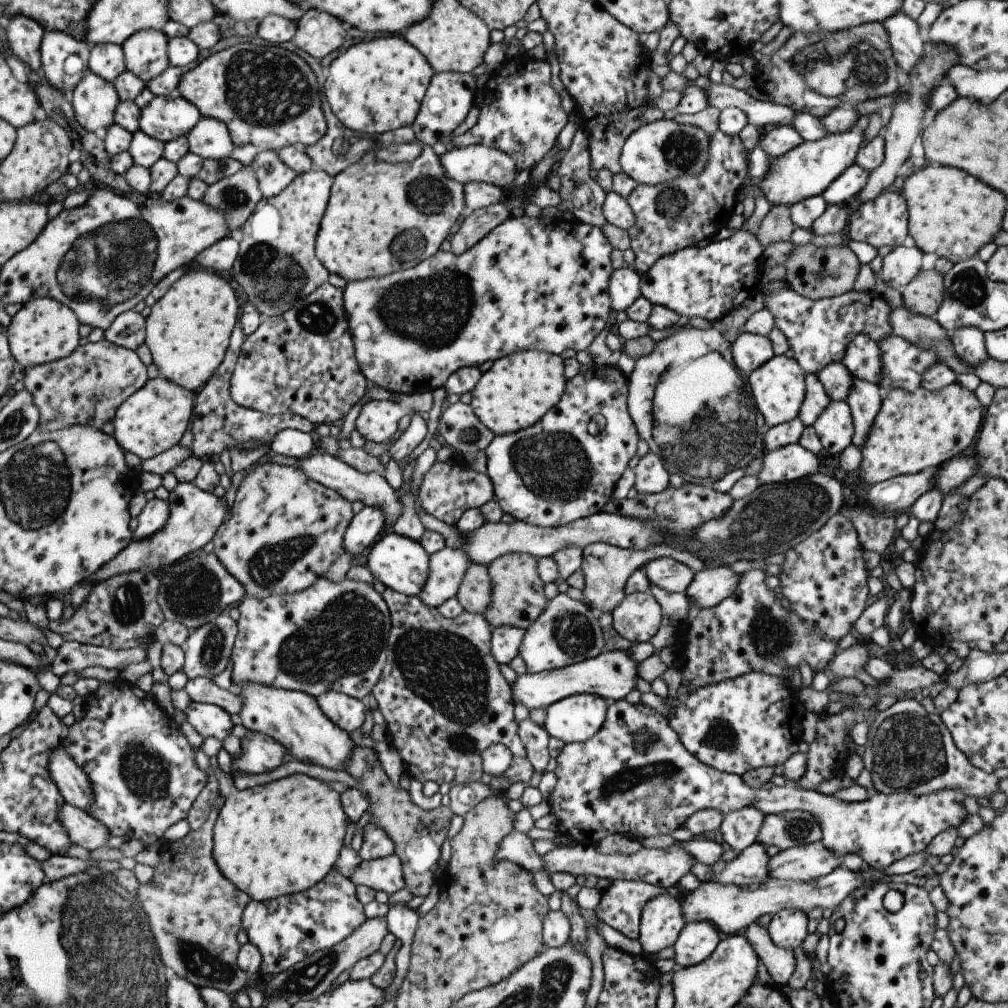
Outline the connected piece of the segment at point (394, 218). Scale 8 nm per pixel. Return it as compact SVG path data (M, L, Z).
M423 144L419 156L411 162L357 162L332 178L328 202L314 241L315 257L328 274L340 276L346 282L386 276L401 268L413 268L413 264L437 252L464 207L463 185L443 174L437 158L432 148Z

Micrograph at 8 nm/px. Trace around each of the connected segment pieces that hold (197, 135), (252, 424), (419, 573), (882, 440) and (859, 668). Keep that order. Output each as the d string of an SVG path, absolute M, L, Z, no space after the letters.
M203 116L187 132L186 140L188 152L203 160L228 158L234 146L223 122Z
M240 325L233 328L224 358L217 366L214 374L205 382L205 385L194 394L192 418L189 428L193 434L190 452L192 456L202 457L221 452L231 444L241 444L249 440L261 440L261 442L273 441L273 438L284 429L294 429L304 434L314 434L315 426L309 420L295 414L284 413L281 415L267 415L253 409L247 409L233 403L229 396L229 380L234 370L239 348L243 343L244 335Z
M391 530L384 531L366 551L366 556L366 568L384 587L409 597L415 597L421 592L429 574L429 555L419 542L394 534Z
M952 383L941 390L929 391L919 387L915 392L905 392L901 388L889 390L880 403L879 411L867 432L865 442L861 444L861 463L857 476L869 485L885 480L935 469L946 461L959 456L971 442L976 441L982 424L983 407L975 397L974 392L965 390L958 383Z
M863 642L849 646L846 650L837 652L823 670L813 672L810 686L813 690L821 692L827 690L826 687L833 678L851 677L859 680L865 687L875 686L875 688L879 688L881 681L873 679L864 670L868 659L869 656Z

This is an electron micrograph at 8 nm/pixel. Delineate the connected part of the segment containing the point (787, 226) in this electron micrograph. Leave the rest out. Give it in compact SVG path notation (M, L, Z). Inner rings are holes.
M769 205L767 215L752 229L754 238L763 248L767 244L789 239L794 230L789 207Z

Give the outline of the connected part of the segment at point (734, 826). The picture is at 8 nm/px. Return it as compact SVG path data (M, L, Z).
M746 807L725 814L717 830L726 848L743 851L755 842L765 815L757 808Z

